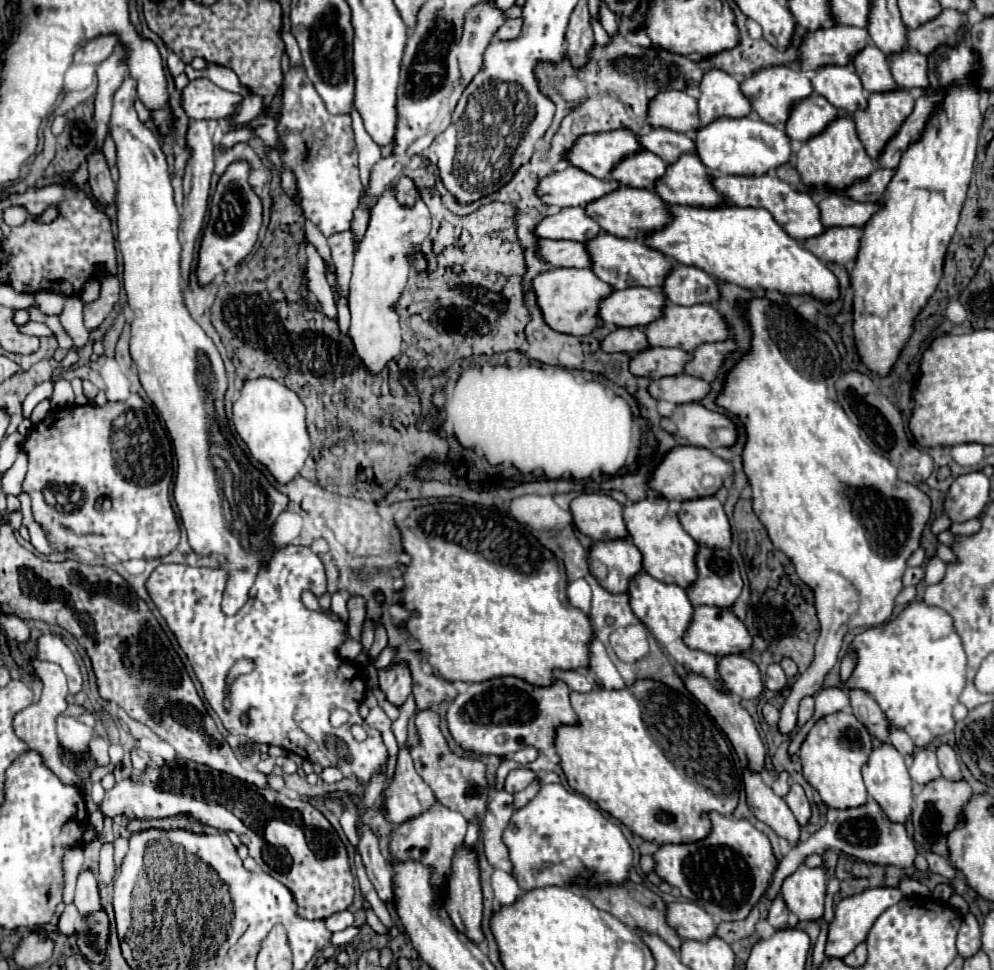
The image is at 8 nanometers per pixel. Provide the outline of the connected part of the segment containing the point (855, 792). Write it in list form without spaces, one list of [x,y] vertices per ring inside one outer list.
[[[852,713],[824,715],[814,723],[800,747],[800,759],[806,781],[820,793],[822,801],[832,809],[860,807],[866,803],[866,787],[862,783],[860,767],[868,759],[872,739],[866,727]]]

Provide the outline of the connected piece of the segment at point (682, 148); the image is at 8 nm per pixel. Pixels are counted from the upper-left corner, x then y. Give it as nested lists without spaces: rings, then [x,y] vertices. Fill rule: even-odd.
[[[650,129],[648,133],[638,135],[640,145],[646,151],[656,153],[664,163],[674,163],[678,155],[694,151],[694,137],[688,133],[676,133],[670,129]]]

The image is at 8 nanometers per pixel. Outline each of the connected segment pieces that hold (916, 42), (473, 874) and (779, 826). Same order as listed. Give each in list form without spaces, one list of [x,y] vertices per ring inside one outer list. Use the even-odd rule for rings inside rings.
[[[944,9],[936,19],[908,29],[908,47],[920,51],[922,55],[932,53],[940,43],[956,45],[956,31],[960,25],[968,27],[966,13],[958,13],[954,9]]]
[[[458,849],[452,863],[452,879],[446,887],[444,907],[460,933],[464,933],[476,945],[484,941],[482,923],[482,891],[478,877],[476,851]]]
[[[744,767],[744,787],[748,809],[760,821],[770,825],[778,837],[786,839],[790,845],[796,845],[800,839],[800,825],[796,823],[786,801],[772,791],[760,773],[748,767]]]

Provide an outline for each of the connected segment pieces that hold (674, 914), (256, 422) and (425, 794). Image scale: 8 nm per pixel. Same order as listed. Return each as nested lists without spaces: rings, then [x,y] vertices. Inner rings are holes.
[[[676,901],[666,905],[666,921],[676,929],[680,939],[706,941],[714,935],[714,919],[692,901]]]
[[[274,379],[246,381],[238,401],[234,403],[234,427],[246,443],[250,455],[260,461],[280,485],[290,483],[310,455],[310,437],[304,421],[304,405],[298,395]]]
[[[400,749],[394,777],[380,793],[378,801],[382,803],[378,811],[387,821],[396,825],[420,815],[436,801],[432,789],[418,777],[408,749]]]

